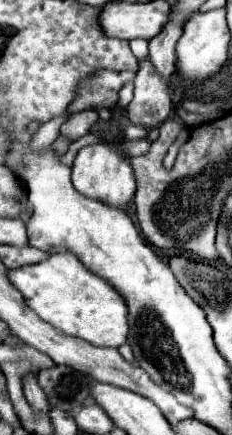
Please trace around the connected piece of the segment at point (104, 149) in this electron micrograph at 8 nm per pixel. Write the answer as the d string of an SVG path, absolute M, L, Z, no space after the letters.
M108 129L104 131L104 135L100 135L98 143L86 145L78 151L72 163L72 185L76 187L76 191L80 191L86 197L98 199L112 207L126 207L136 193L136 179L132 165L128 163L128 157L122 153L120 143L116 143L112 137L114 131Z

